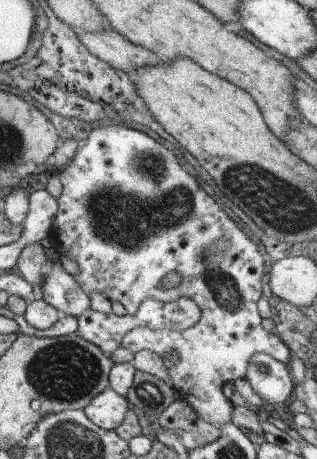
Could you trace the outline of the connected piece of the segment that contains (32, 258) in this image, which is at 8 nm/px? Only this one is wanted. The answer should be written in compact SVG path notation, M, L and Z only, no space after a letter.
M39 242L30 243L22 249L17 261L16 271L30 282L36 300L43 299L44 265L49 261L50 253Z

